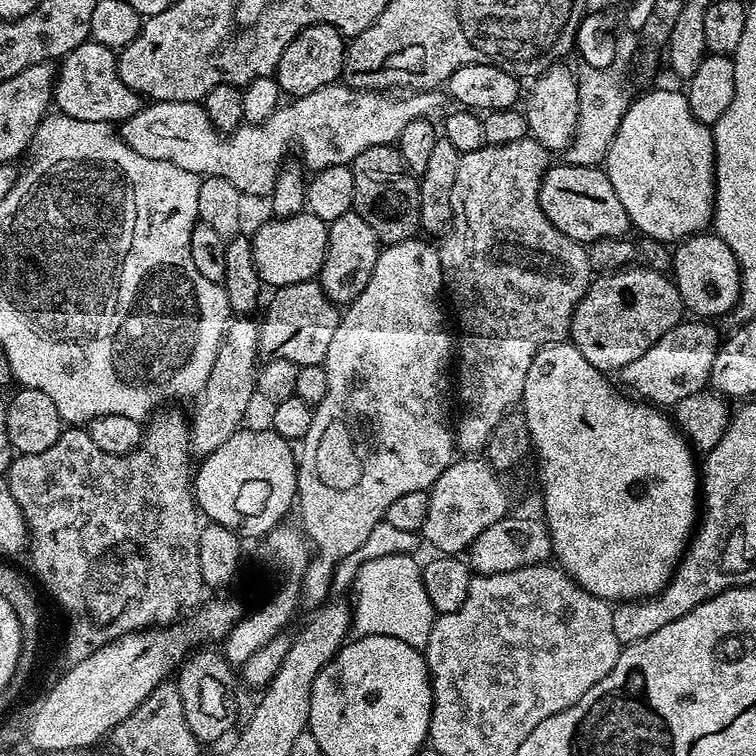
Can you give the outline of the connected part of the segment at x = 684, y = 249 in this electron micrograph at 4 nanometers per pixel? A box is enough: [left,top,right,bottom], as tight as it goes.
[670,234,740,318]

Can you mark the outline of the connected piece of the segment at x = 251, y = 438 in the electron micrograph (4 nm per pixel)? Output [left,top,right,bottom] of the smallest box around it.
[194,426,297,538]

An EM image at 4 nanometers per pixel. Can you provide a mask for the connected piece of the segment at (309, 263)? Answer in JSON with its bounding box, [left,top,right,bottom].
[251,210,328,289]

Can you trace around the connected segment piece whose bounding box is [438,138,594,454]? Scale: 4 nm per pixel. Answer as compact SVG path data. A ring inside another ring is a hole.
M525 138L518 142L506 142L505 144L485 144L478 150L470 150L463 153L458 162L458 175L454 177L454 190L450 190L450 206L452 207L452 227L443 237L439 245L440 268L444 271L444 284L446 292L452 295L452 304L456 307L456 324L460 327L458 332L458 368L460 364L460 417L454 420L454 444L464 454L480 454L488 447L490 434L494 434L494 426L502 422L507 412L513 411L523 401L524 387L526 386L526 374L530 371L530 362L534 362L534 354L542 350L547 344L559 344L569 339L572 331L572 315L576 304L586 294L591 286L594 273L588 261L588 249L576 240L566 238L562 230L558 230L542 214L540 205L540 183L544 173L550 167L549 149L545 148L537 140Z

